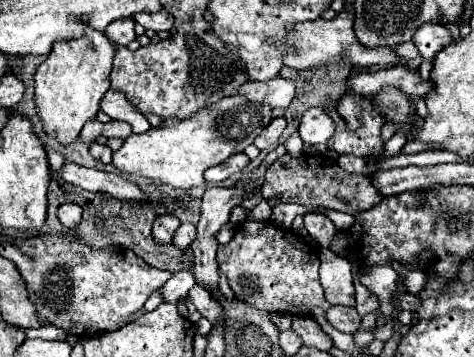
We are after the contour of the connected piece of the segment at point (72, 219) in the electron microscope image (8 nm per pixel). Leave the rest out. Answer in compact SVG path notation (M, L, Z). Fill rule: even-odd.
M63 204L59 208L59 220L63 228L75 228L81 222L81 208L77 204Z

